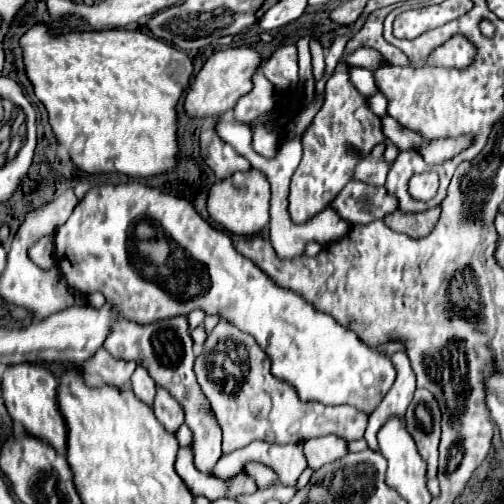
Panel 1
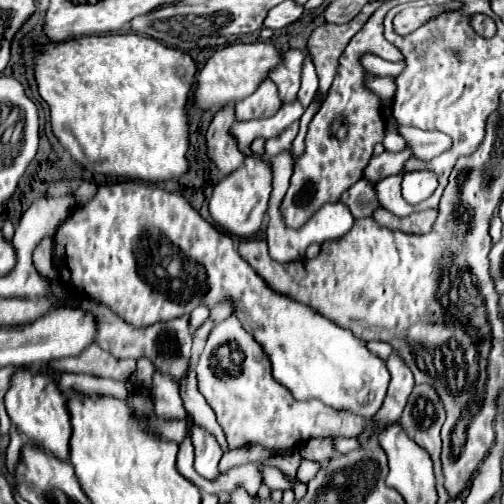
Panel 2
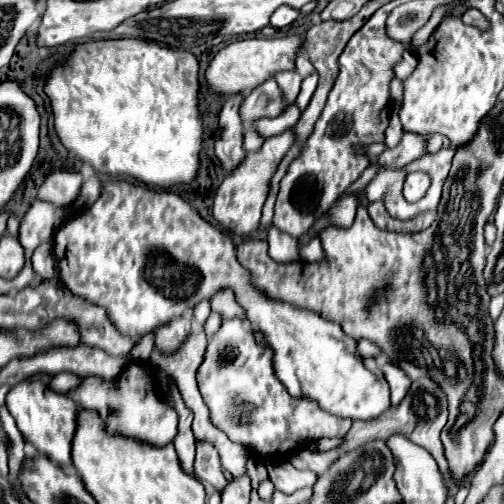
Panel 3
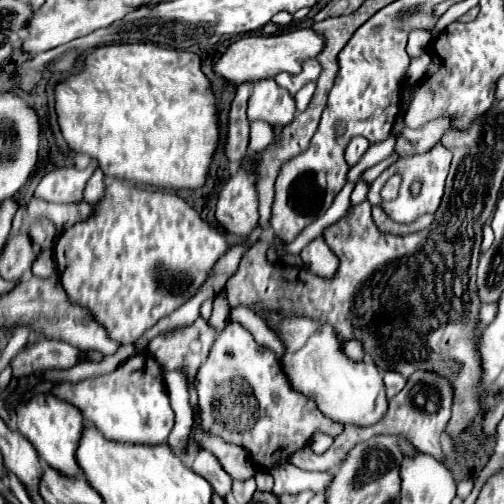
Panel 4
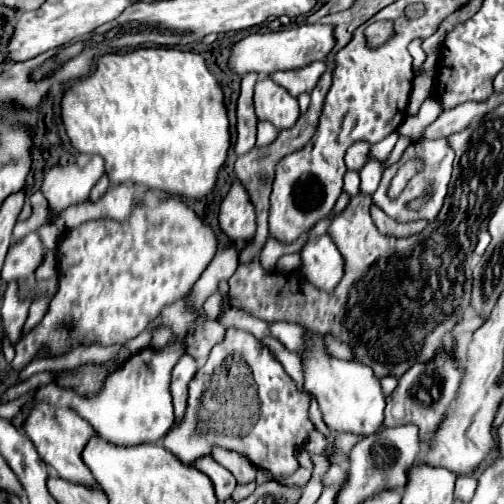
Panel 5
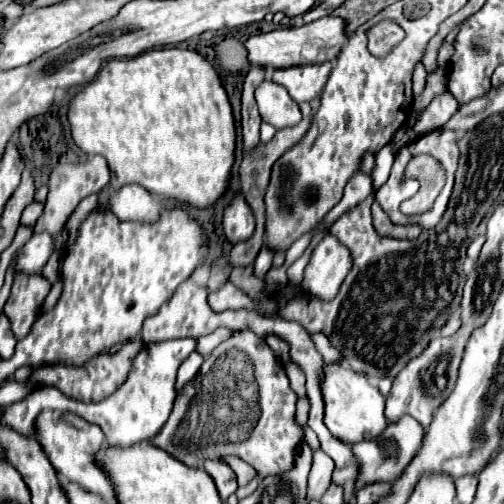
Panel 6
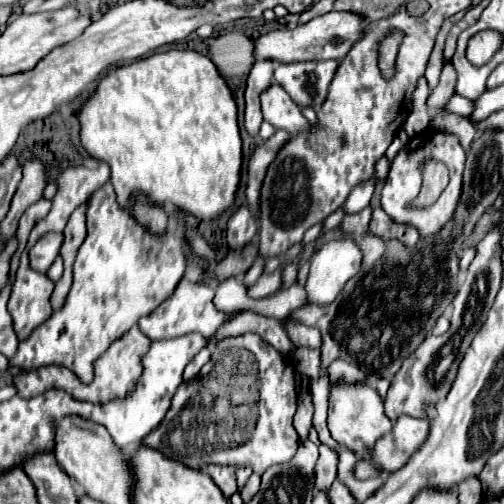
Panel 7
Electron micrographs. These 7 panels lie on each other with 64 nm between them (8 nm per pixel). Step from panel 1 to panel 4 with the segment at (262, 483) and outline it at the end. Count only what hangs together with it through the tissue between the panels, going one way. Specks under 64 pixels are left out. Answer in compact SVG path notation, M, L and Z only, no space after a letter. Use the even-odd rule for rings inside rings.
M288 464L288 468L272 468L274 492L276 494L298 494L302 490L312 490L322 494L332 482L332 472L308 472L298 466Z

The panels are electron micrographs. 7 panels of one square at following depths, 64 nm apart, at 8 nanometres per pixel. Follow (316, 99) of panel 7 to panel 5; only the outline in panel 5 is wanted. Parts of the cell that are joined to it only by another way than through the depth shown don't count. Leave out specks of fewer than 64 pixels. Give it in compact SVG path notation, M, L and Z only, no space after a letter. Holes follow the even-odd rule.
M316 62L316 64L308 64L304 68L298 70L288 70L288 72L274 72L272 80L276 84L280 84L282 88L286 88L294 98L298 98L304 92L312 92L320 80L320 76L326 72L326 64L324 62Z

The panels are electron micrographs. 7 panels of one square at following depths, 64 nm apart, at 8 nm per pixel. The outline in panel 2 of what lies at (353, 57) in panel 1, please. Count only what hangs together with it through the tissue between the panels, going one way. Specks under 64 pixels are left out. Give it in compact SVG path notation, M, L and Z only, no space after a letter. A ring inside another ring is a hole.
M365 54L361 58L361 64L368 70L369 73L375 75L375 76L380 76L380 77L385 77L388 76L388 71L390 71L390 67L388 65L390 64L406 64L404 60L400 62L389 62L386 60L383 60L382 58L373 55L373 54Z

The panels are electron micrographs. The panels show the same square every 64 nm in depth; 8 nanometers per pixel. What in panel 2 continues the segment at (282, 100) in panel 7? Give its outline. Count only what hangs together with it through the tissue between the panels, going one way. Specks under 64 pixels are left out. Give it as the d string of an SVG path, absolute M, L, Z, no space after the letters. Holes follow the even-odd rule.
M270 78L264 80L264 84L260 84L260 88L252 96L236 102L236 120L254 120L254 118L274 116L278 108L282 106L276 90L278 88Z

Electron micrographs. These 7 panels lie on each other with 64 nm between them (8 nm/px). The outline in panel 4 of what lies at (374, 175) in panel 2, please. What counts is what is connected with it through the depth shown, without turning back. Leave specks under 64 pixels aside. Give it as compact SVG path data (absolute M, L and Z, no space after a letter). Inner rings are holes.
M450 116L434 118L428 124L416 128L416 130L408 128L402 136L398 136L396 152L400 156L410 156L410 154L426 152L426 150L430 150L450 130L452 130L452 118Z

